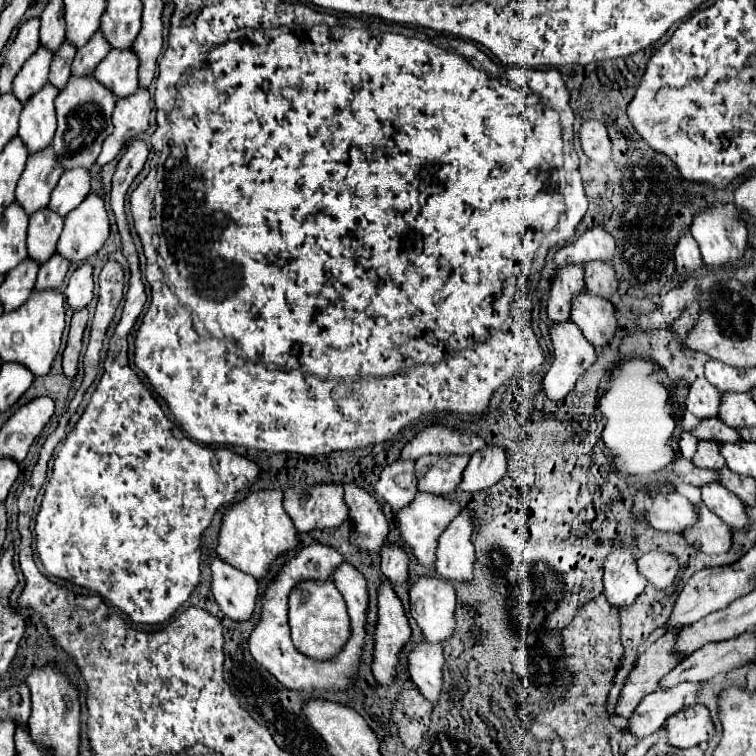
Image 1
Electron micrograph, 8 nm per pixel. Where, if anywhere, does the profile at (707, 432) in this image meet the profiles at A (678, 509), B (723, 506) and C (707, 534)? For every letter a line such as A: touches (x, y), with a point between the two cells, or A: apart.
A: apart
B: apart
C: apart

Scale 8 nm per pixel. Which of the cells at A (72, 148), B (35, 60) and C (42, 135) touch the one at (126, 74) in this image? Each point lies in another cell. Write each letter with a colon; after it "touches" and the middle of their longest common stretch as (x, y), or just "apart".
A: touches (105, 85)
B: apart
C: apart

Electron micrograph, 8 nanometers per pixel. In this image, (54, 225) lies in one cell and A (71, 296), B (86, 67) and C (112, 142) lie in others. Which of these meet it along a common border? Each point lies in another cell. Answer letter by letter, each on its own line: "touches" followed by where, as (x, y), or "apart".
A: apart
B: apart
C: apart

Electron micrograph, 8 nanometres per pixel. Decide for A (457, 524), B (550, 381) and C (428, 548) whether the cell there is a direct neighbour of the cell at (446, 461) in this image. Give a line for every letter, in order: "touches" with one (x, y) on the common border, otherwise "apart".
A: apart
B: apart
C: touches (431, 494)

